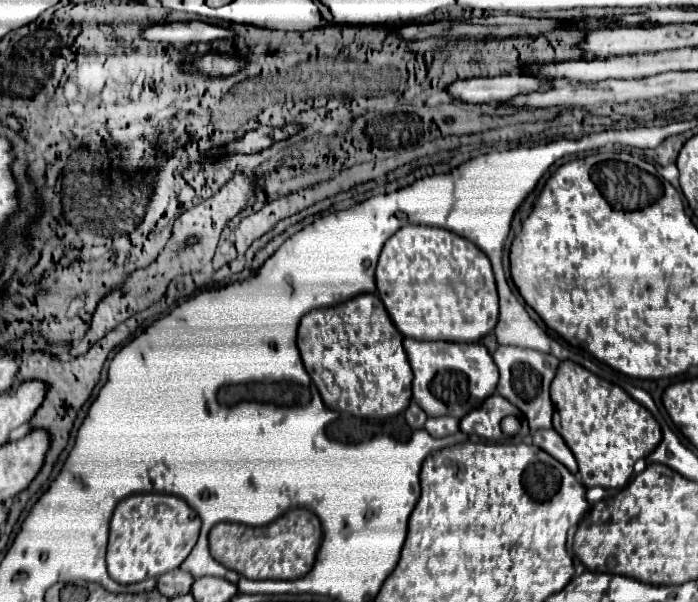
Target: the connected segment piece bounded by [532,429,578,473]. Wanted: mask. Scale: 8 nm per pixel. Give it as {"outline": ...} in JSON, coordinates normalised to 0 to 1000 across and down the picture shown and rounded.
{"outline":[[[771,713],[771,716],[762,719],[762,729],[765,729],[768,743],[782,749],[794,762],[805,766],[805,772],[811,772],[819,786],[828,786],[825,762],[822,762],[819,749],[814,746],[814,739],[808,736],[808,729],[799,723],[797,713]]]}

